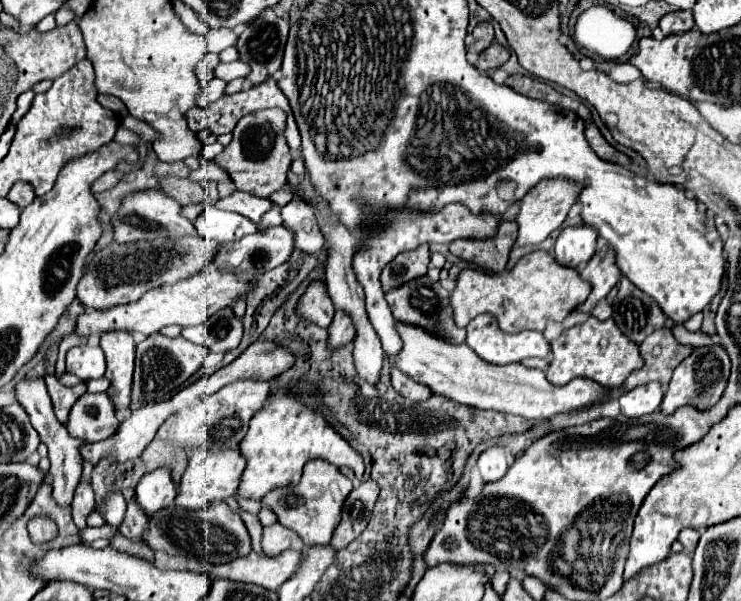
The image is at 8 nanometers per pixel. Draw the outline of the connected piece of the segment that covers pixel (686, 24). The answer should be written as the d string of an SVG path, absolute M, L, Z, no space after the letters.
M674 11L674 13L664 15L660 19L660 29L664 35L676 35L676 33L686 33L694 29L692 11Z

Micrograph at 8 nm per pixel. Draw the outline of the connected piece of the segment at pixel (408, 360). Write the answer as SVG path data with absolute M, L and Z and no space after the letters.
M396 323L396 329L404 339L404 347L400 355L392 357L392 365L404 371L406 375L410 375L416 383L428 385L436 395L442 395L456 403L512 413L528 421L542 421L558 413L586 409L606 399L608 389L600 387L598 383L592 383L590 379L578 377L562 387L556 387L546 379L544 371L540 369L528 369L520 363L504 365L504 367L490 365L482 361L472 349L468 349L466 343L452 345L434 335L428 335L424 329L410 327L404 323Z

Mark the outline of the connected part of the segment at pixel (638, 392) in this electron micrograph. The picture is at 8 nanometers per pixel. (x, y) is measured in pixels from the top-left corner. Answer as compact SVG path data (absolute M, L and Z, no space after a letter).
M648 383L642 387L636 387L620 397L620 409L622 415L638 419L642 415L650 415L658 411L660 403L664 399L664 389L660 383Z

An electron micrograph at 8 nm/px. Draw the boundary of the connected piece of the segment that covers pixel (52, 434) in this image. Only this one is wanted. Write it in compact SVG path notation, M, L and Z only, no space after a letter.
M22 379L16 383L14 387L16 399L18 403L24 407L24 411L28 413L32 427L38 431L40 441L48 447L48 459L50 459L50 477L52 477L52 497L56 499L58 505L70 505L72 503L72 495L76 491L76 485L80 481L82 475L82 455L80 455L80 447L86 443L82 439L74 439L68 435L66 427L56 423L56 417L52 415L52 401L50 395L46 391L44 379Z

